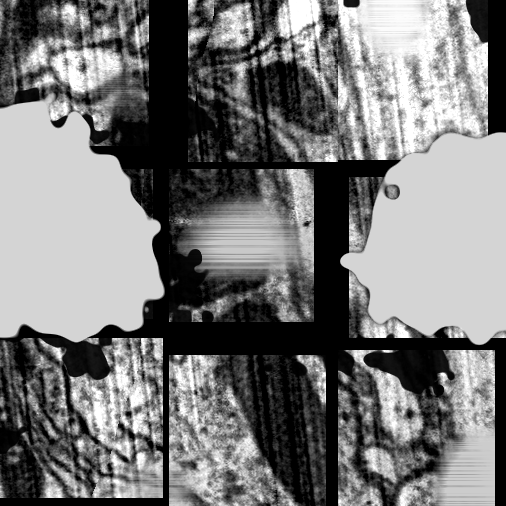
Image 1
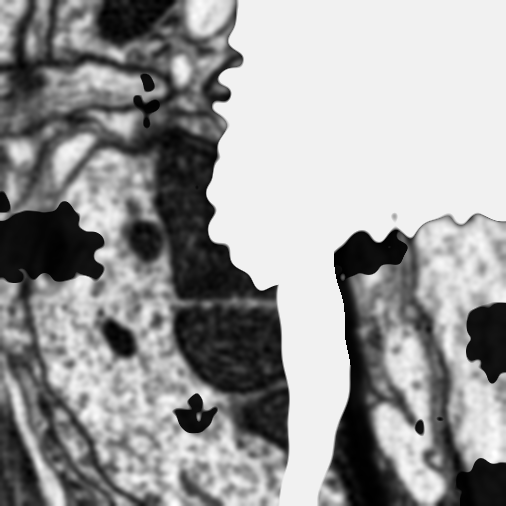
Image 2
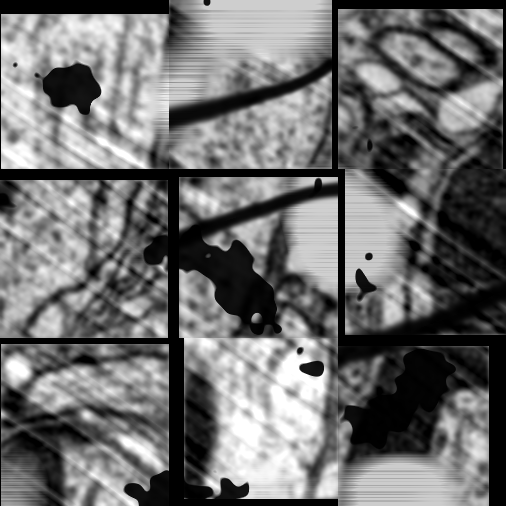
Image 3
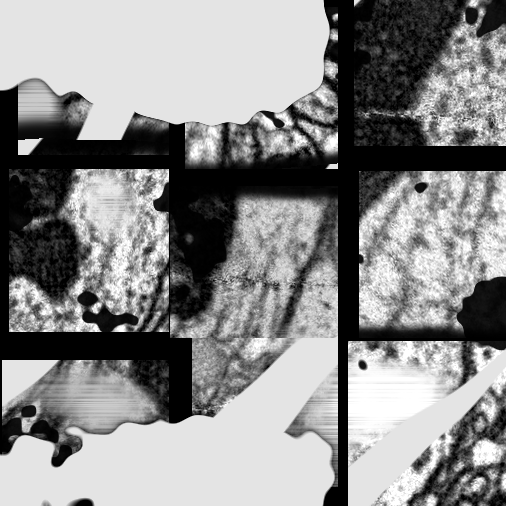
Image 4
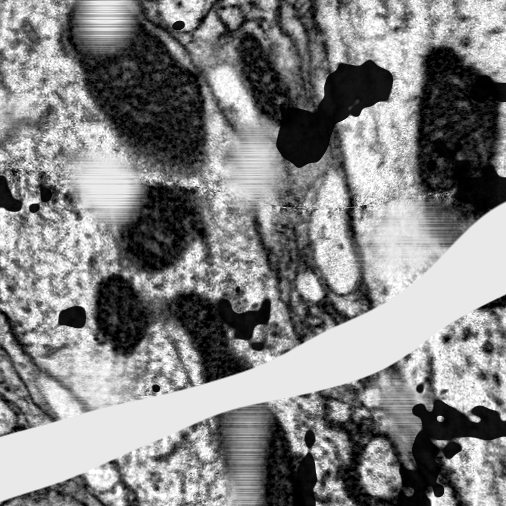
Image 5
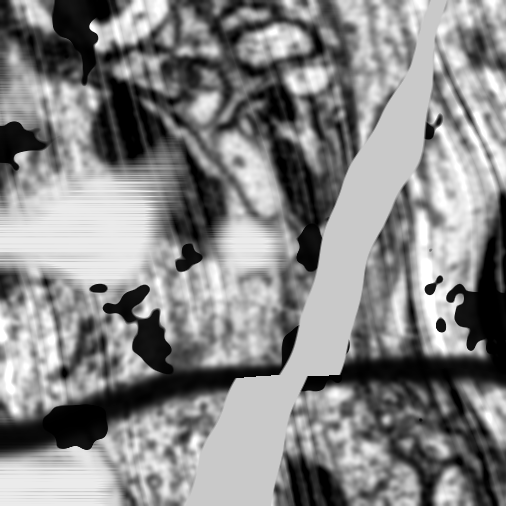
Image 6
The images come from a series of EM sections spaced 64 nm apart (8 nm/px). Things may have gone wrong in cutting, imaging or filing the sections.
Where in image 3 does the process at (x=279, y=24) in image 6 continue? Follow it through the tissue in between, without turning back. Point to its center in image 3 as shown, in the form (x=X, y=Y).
(x=415, y=56)

